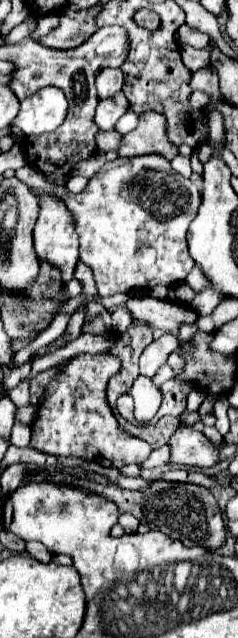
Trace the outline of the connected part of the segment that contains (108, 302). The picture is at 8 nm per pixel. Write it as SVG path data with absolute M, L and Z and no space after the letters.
M99 294L93 296L93 301L103 304L103 306L109 310L112 307L119 306L125 304L126 301L129 299L129 294L116 294L107 298L101 298Z

